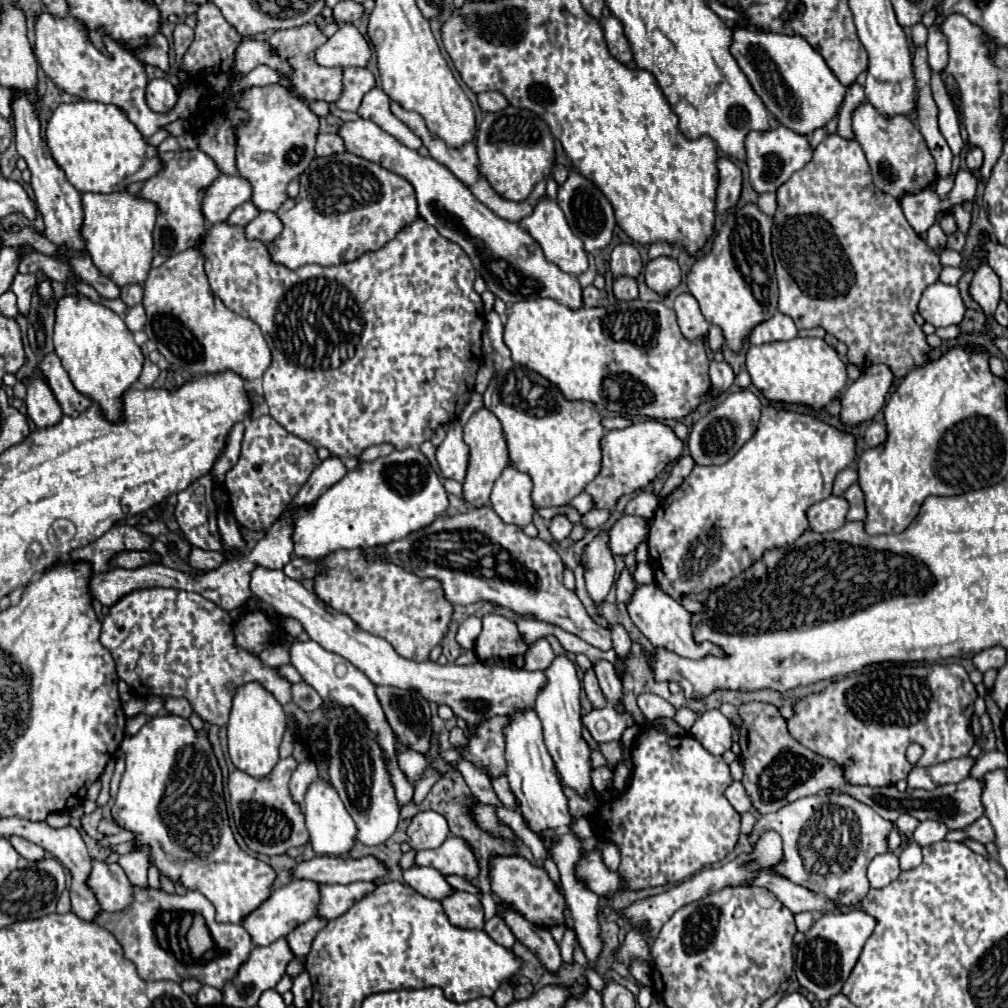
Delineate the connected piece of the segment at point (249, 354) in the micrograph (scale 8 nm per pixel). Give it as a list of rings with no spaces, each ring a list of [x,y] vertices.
[[[196,248],[178,252],[148,272],[142,304],[148,308],[146,334],[174,368],[184,368],[192,374],[232,370],[244,380],[256,380],[262,378],[272,362],[260,328],[214,298],[204,274],[204,256]]]

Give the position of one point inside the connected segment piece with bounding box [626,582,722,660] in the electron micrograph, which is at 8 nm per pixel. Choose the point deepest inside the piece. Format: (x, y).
(659, 617)

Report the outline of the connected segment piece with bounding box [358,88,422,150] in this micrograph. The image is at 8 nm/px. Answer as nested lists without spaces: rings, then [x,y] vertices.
[[[372,88],[364,100],[362,106],[358,110],[358,114],[366,120],[372,120],[374,124],[378,124],[384,132],[392,134],[396,140],[400,140],[404,146],[418,150],[422,146],[422,140],[402,122],[398,120],[392,110],[390,110],[390,100],[386,98],[386,94],[382,92],[382,88]]]

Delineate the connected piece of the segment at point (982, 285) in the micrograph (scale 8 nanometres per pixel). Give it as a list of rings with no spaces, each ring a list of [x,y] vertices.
[[[986,261],[981,262],[978,272],[974,274],[974,280],[970,284],[970,294],[986,314],[990,316],[994,314],[1000,302],[1000,280]]]

